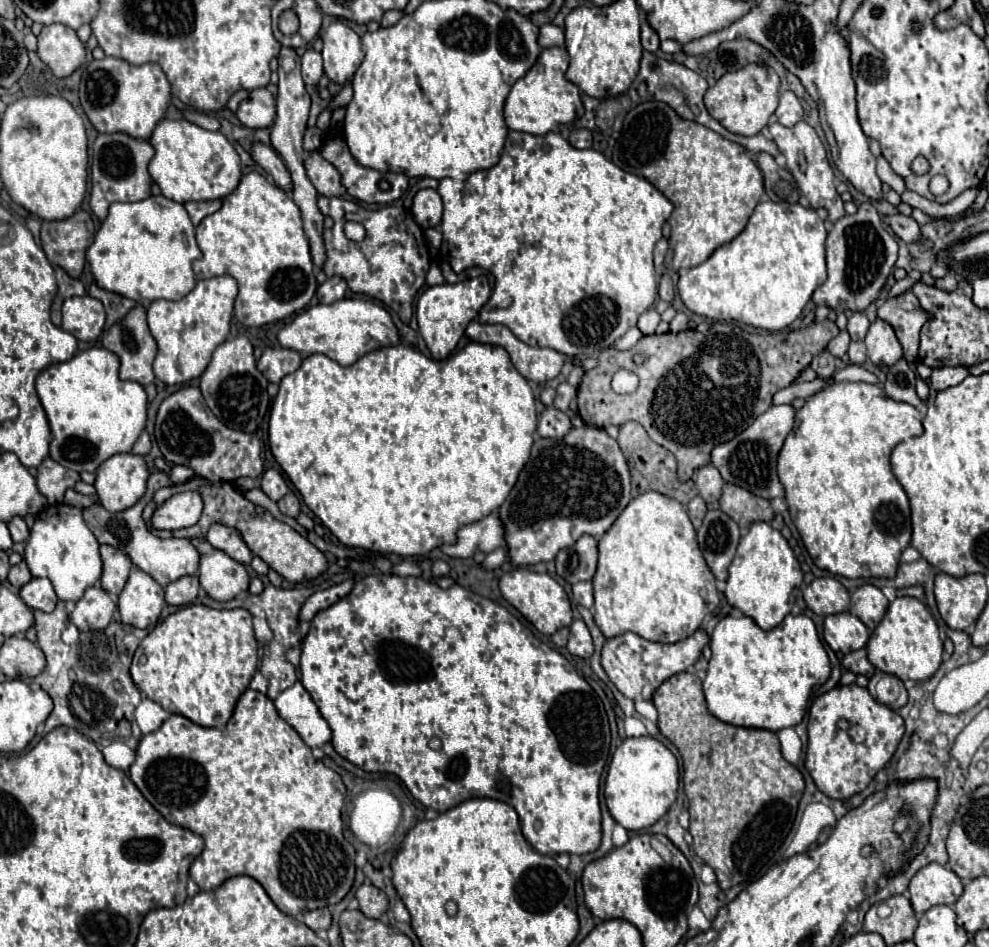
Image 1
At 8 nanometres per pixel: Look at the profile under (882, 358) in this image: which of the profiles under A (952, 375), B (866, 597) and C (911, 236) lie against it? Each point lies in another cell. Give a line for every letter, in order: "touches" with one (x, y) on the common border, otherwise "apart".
A: apart
B: apart
C: apart

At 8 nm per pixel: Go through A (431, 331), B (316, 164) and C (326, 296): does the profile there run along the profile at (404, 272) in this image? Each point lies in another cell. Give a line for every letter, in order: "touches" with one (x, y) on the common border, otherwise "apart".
A: touches (416, 298)
B: touches (329, 196)
C: touches (340, 277)

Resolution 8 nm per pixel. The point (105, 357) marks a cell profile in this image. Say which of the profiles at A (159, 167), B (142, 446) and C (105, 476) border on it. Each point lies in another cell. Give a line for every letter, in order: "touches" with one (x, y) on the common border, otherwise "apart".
A: apart
B: touches (135, 441)
C: touches (110, 457)

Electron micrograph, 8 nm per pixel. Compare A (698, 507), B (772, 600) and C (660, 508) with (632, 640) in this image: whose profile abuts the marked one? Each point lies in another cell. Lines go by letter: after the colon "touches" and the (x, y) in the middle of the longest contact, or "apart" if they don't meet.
A: apart
B: apart
C: touches (653, 641)

